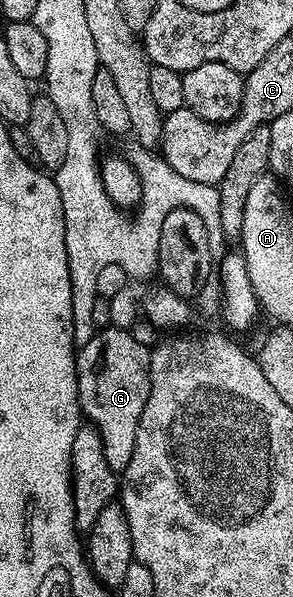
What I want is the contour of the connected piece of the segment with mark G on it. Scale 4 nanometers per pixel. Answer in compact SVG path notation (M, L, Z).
M104 327L96 330L94 334L84 347L82 344L78 348L75 357L79 409L86 422L94 427L101 437L105 461L116 473L121 473L129 465L129 457L133 457L133 445L137 445L137 425L141 421L141 413L145 413L145 401L149 401L151 351L141 340L134 339L130 330L121 327Z

